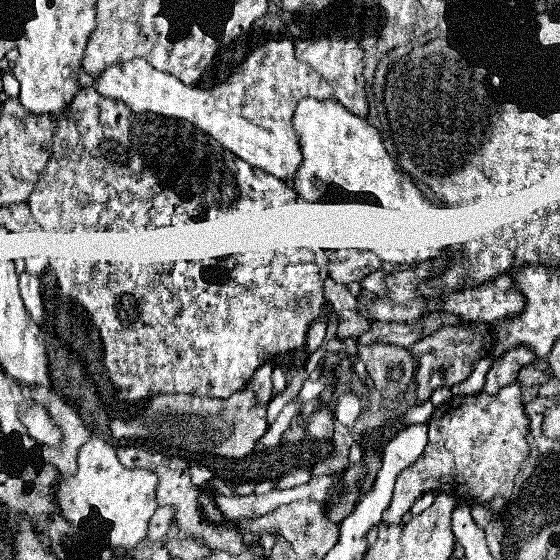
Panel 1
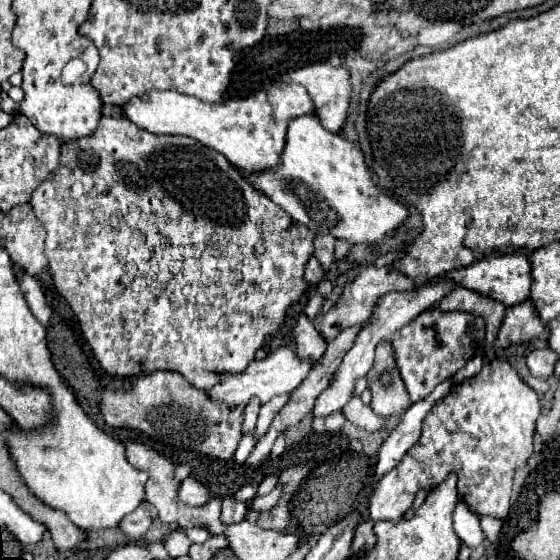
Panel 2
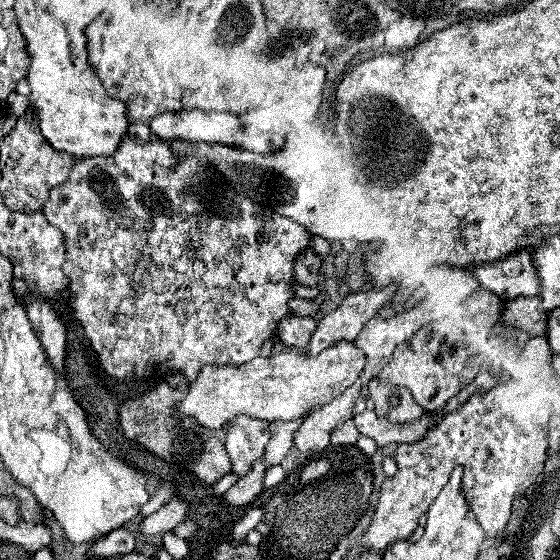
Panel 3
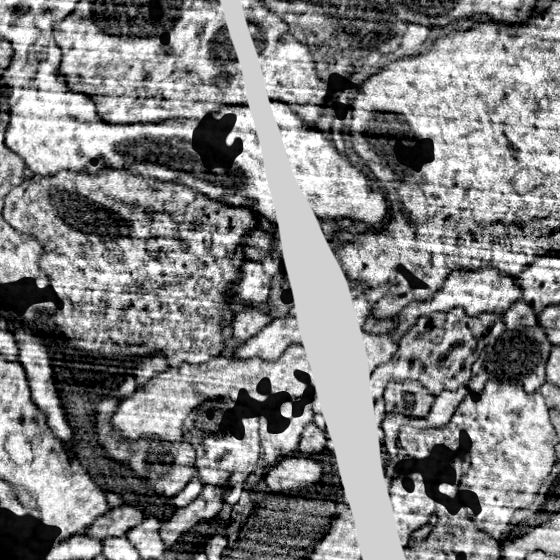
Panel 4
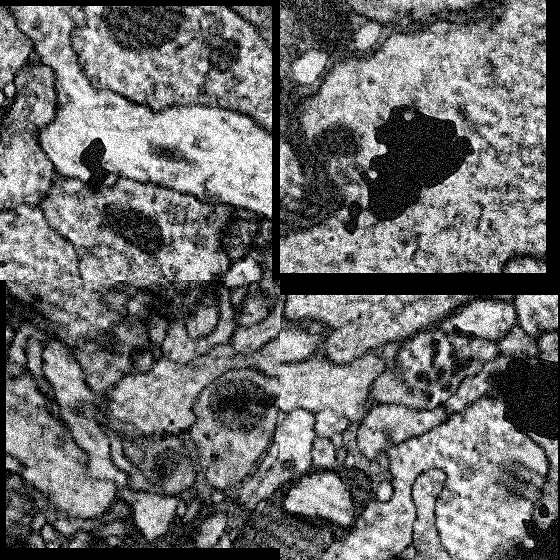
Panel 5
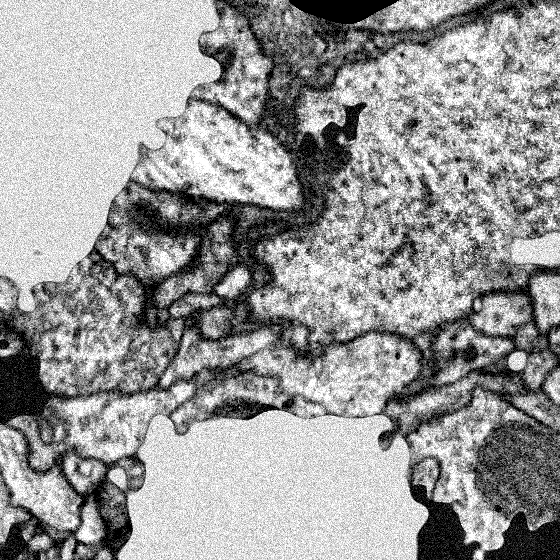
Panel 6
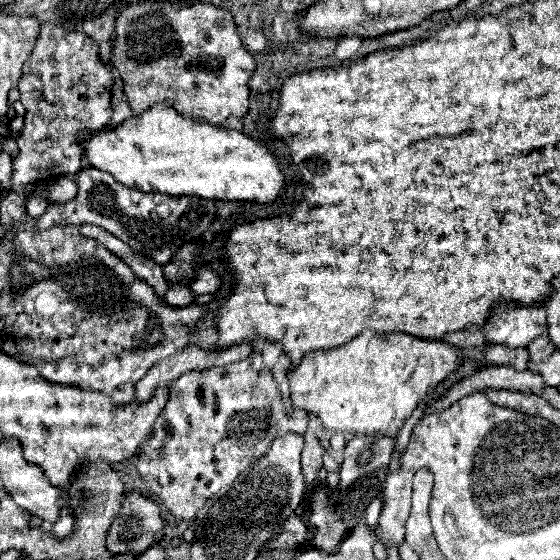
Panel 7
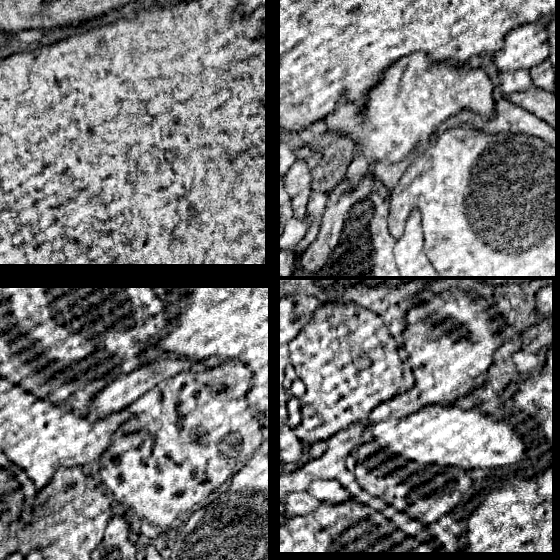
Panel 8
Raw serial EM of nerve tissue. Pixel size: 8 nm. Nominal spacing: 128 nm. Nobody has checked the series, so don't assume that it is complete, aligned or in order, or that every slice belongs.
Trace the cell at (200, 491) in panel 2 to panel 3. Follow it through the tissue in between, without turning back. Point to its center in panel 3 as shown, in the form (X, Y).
(176, 512)

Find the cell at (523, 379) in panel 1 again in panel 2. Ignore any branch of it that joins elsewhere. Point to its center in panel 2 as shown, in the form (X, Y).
(541, 364)

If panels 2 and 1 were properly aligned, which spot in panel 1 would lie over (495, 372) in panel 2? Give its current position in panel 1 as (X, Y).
(498, 392)

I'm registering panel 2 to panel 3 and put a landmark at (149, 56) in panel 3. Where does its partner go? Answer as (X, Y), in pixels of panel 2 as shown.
(139, 50)

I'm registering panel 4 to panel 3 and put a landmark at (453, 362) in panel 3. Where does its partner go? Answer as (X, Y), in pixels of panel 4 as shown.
(457, 351)

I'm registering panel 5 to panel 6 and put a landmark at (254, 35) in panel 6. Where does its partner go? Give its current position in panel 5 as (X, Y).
(246, 40)

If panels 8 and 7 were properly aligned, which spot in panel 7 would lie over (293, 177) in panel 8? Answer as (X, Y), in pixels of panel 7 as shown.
(299, 462)

